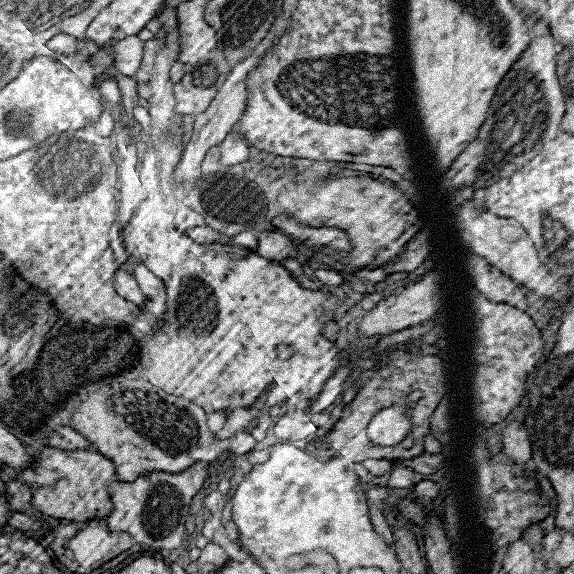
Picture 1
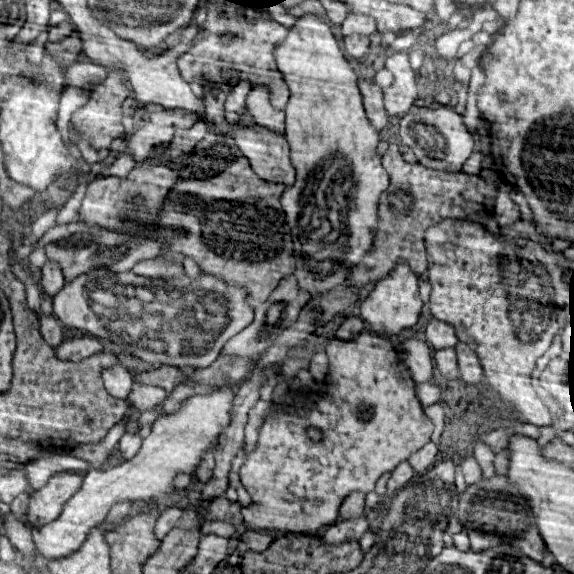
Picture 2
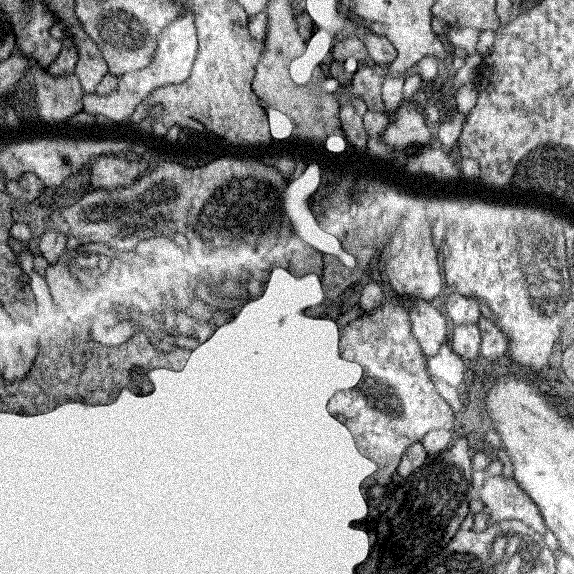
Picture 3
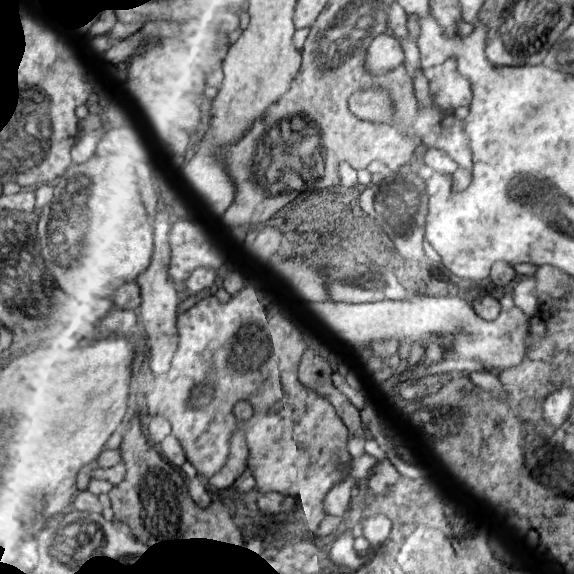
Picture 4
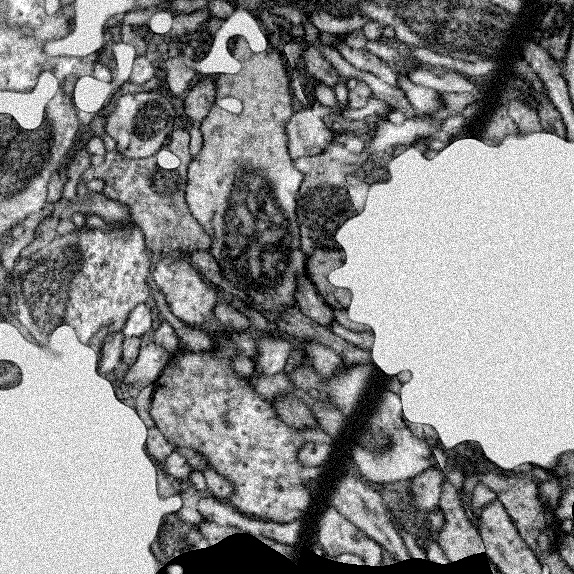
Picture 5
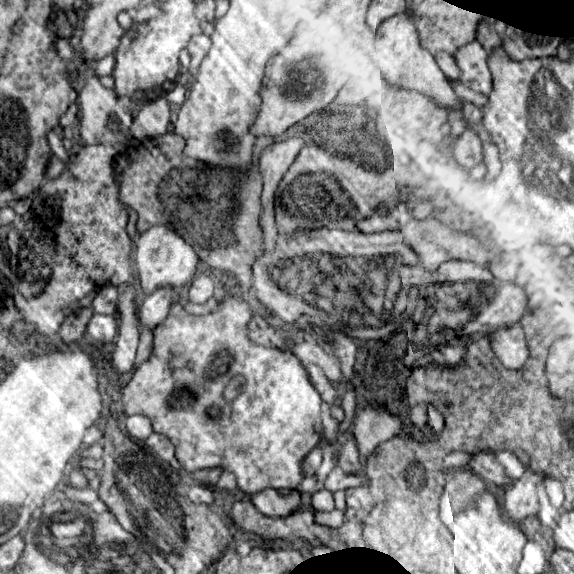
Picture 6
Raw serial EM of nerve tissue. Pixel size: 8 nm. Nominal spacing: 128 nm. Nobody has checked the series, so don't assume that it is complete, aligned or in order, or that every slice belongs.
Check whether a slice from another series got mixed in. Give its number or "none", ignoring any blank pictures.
1

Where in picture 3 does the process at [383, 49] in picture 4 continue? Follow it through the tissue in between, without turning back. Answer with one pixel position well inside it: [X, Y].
[178, 50]

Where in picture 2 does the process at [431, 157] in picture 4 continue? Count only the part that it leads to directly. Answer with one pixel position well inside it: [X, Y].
[100, 121]

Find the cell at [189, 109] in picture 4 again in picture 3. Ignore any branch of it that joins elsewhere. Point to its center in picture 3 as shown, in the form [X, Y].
[353, 124]

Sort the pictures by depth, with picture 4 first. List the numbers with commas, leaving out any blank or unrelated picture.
4, 6, 3, 2, 5

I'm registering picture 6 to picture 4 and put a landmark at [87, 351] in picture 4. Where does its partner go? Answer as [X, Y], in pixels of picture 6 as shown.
[69, 352]

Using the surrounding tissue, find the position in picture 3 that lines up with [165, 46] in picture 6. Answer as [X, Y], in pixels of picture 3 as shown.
[382, 109]

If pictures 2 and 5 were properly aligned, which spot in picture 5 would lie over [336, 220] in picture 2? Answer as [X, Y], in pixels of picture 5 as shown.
[241, 207]

